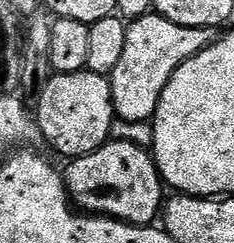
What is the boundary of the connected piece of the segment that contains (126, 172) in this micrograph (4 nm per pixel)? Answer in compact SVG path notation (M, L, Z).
M113 139L95 149L95 153L72 160L68 166L63 171L65 190L82 212L107 215L122 223L134 223L136 227L152 224L156 220L153 218L162 214L163 180L157 172L157 163L146 148L126 139Z

